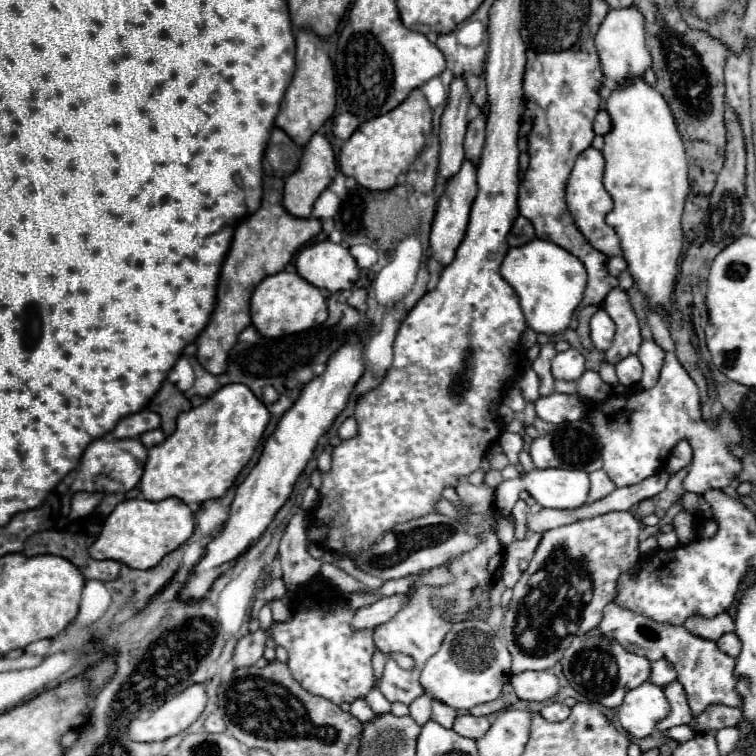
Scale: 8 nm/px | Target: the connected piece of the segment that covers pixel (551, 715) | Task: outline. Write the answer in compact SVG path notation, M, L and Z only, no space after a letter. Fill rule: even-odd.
M552 702L552 704L544 706L540 710L540 714L550 722L560 722L560 720L566 720L570 716L570 708L566 704L562 704L562 702Z

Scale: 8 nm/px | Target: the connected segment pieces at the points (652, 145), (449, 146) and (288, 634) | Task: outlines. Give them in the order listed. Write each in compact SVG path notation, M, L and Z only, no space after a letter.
M628 76L624 84L614 86L606 100L606 112L612 118L612 128L608 134L604 134L604 148L602 154L606 158L606 172L604 172L604 186L606 192L614 200L612 212L606 216L606 222L618 232L624 258L628 262L628 270L638 284L640 292L648 296L648 304L654 310L664 312L666 302L670 302L670 294L674 288L676 278L676 262L682 252L682 208L684 200L690 192L688 184L688 164L686 164L686 152L680 140L680 134L674 124L674 116L670 114L670 108L662 94L650 86L644 78Z
M456 78L450 86L450 98L446 110L442 114L440 126L440 164L438 176L442 182L448 182L464 162L464 148L462 140L466 134L466 110L468 110L468 94L466 94L466 80Z
M314 580L304 586L294 596L294 616L284 624L272 624L270 632L274 642L288 650L288 668L302 688L340 706L342 702L352 702L358 694L366 696L374 686L372 654L376 650L372 630L354 634L350 630L350 618L354 612L340 608L332 596L332 590L326 588L328 584L322 580Z

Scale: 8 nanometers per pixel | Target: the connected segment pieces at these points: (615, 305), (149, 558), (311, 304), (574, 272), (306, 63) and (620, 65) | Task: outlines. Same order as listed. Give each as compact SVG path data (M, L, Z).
M622 288L610 290L610 294L604 298L602 308L608 312L608 316L616 324L614 342L606 350L606 360L616 364L618 360L638 352L640 342L642 342L640 322L638 322L638 316L634 314L634 310L632 310L632 304L630 304L626 290L622 290Z
M144 498L120 502L112 514L104 520L102 532L90 546L90 556L98 560L118 560L130 568L148 570L160 564L160 560L180 548L194 532L194 514L178 498L166 498L150 502Z
M282 270L278 274L266 276L254 288L252 302L250 302L250 316L252 316L252 326L262 336L280 338L280 336L304 332L308 328L322 324L328 318L328 310L326 310L326 300L316 286L300 278L296 272Z
M534 238L524 246L510 248L502 262L500 274L518 294L528 326L534 332L548 336L556 336L568 328L574 310L582 302L582 290L586 288L586 268L582 262L554 242L540 238Z
M300 30L296 34L296 72L282 100L280 112L276 116L276 126L282 128L298 146L306 146L312 134L334 114L336 108L336 84L334 68L328 54L322 50L322 42L316 34Z
M628 6L628 8L612 8L608 16L604 18L598 34L596 34L596 48L600 54L600 66L602 72L612 78L614 82L622 82L626 74L638 74L642 76L644 70L652 64L652 56L646 50L646 24L640 8Z

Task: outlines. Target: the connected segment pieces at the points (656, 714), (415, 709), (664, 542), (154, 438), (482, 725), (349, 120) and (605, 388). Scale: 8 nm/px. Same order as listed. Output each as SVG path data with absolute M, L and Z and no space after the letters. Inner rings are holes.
M644 682L638 688L626 692L622 706L618 708L618 718L622 728L634 738L646 738L652 734L658 720L666 718L670 704L660 686Z
M422 694L420 698L416 698L412 704L410 704L410 716L422 726L430 720L430 696L428 694Z
M672 528L670 532L660 534L660 536L658 536L658 544L660 544L660 548L662 548L662 550L674 550L674 548L678 548L678 546L680 546L680 542L678 542L676 530Z
M150 430L150 432L146 432L146 434L142 434L142 438L140 438L140 442L146 446L146 448L152 448L152 446L156 446L156 444L160 444L162 440L164 440L166 436L162 434L162 430Z
M460 714L460 716L456 716L454 726L452 726L452 730L458 732L460 736L474 738L474 740L482 738L488 732L488 728L490 728L488 718L476 718L472 714Z
M340 114L332 122L332 134L340 140L348 140L354 134L354 130L358 128L358 124L360 124L358 118L354 118L352 114Z
M586 370L578 380L578 394L588 400L602 400L612 394L612 386L608 386L598 372Z

